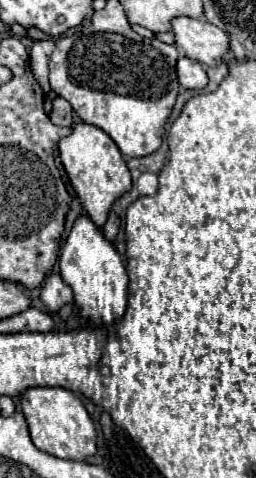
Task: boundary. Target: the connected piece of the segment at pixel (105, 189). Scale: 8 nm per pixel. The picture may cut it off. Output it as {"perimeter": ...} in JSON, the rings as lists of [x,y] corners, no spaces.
{"perimeter":[[[79,122],[73,128],[71,136],[59,142],[59,156],[71,180],[71,186],[75,188],[77,198],[81,200],[83,210],[87,212],[87,216],[91,216],[91,220],[95,220],[95,226],[101,228],[107,220],[111,204],[119,200],[123,194],[127,194],[133,186],[123,154],[119,152],[117,144],[101,128]]]}

